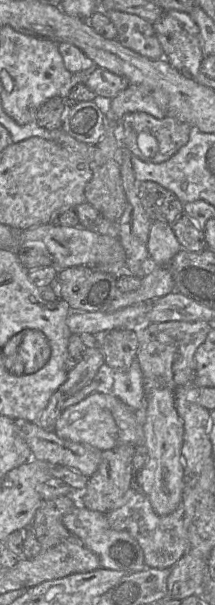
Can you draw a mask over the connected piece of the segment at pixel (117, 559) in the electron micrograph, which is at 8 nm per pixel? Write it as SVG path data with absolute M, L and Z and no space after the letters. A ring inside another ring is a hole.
M75 499L75 507L63 517L63 524L72 536L78 538L82 544L95 553L100 559L101 568L123 571L127 574L145 570L144 553L137 542L127 531L113 530L104 513L84 508Z

